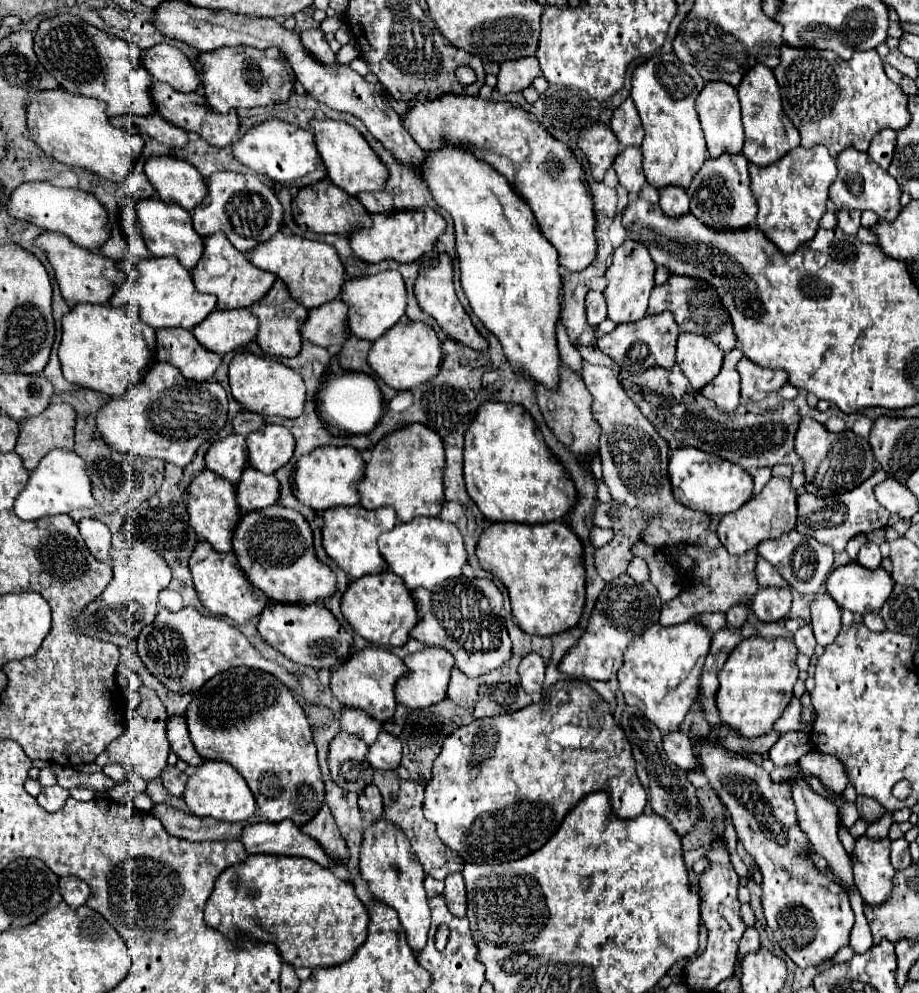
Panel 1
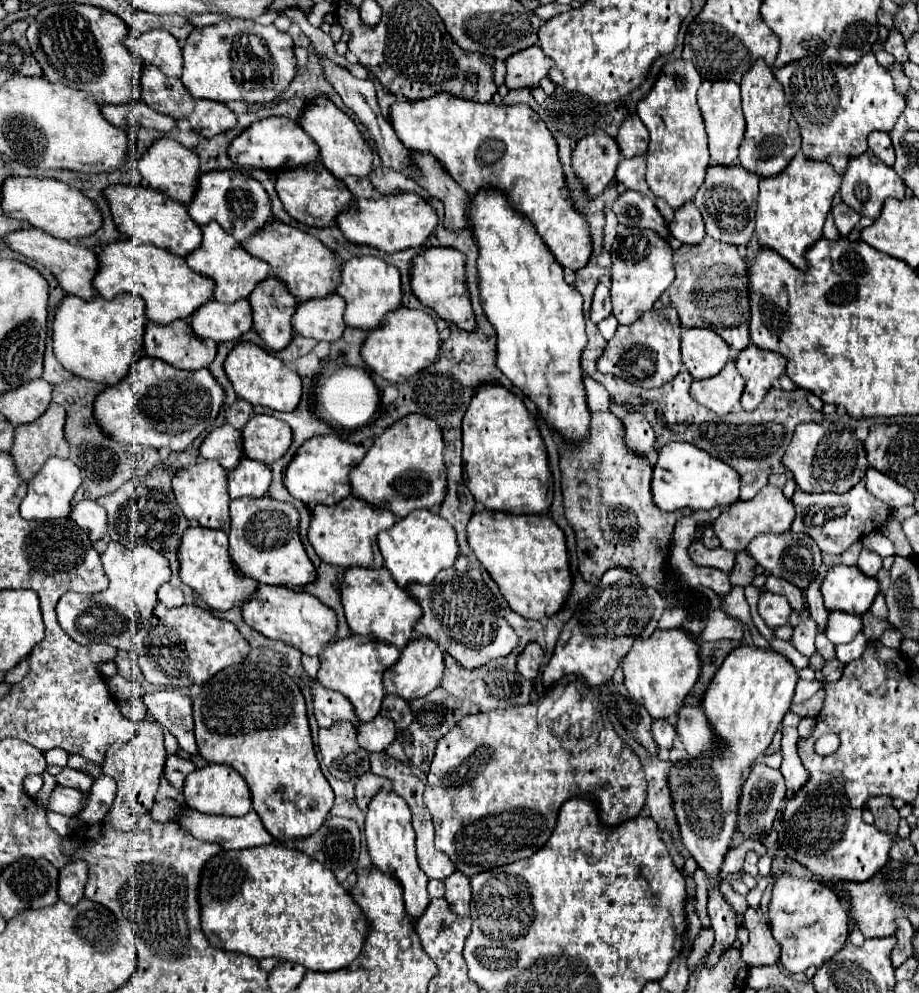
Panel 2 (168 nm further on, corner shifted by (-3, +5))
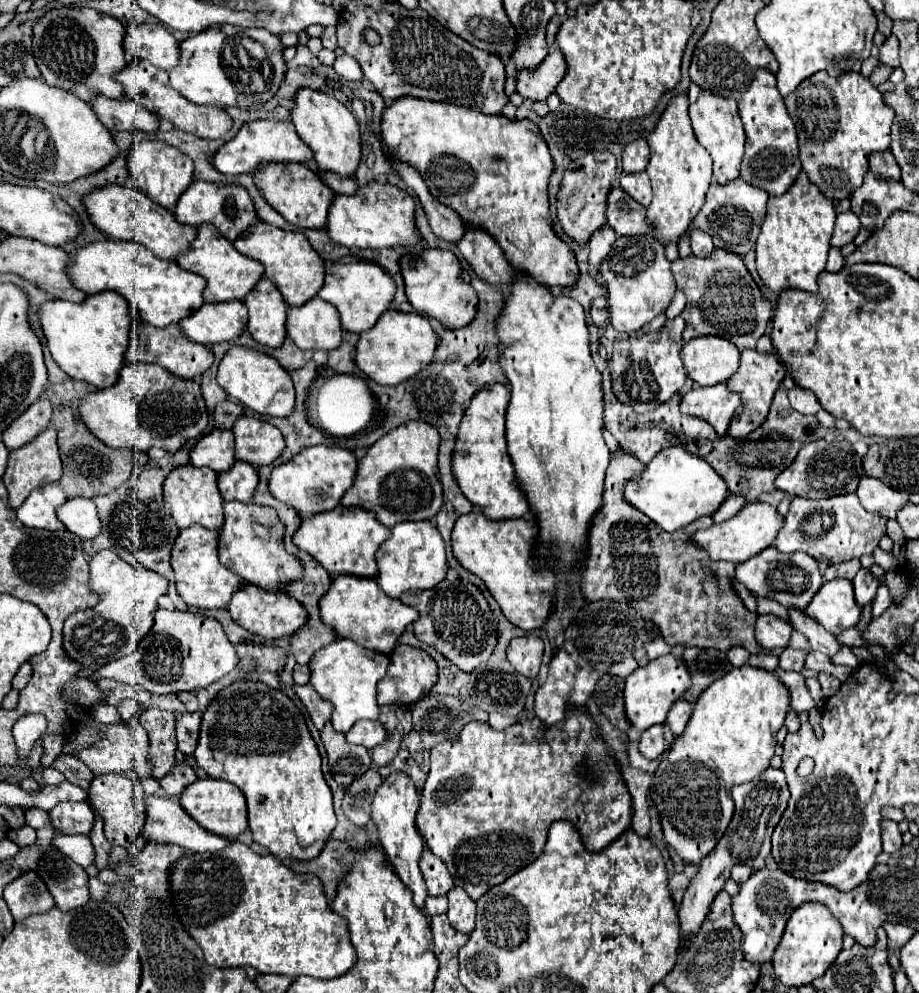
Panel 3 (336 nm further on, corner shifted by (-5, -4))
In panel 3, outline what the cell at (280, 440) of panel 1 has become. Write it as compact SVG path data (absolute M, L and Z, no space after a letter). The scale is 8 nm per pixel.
M242 415L236 421L236 427L232 427L232 433L236 439L236 459L254 467L270 465L284 451L282 433L256 417Z

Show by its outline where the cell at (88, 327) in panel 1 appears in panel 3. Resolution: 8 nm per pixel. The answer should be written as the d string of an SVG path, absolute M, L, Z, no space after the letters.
M100 291L92 297L88 295L84 303L52 299L40 305L38 321L54 363L68 377L86 381L98 389L118 381L132 327L132 309L124 295L118 295L116 291Z

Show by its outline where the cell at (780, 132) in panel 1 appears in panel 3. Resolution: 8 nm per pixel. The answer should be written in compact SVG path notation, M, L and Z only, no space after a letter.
M764 67L756 71L750 89L738 101L738 113L746 131L746 151L742 159L740 177L746 183L760 187L774 197L784 195L796 181L798 173L802 171L798 159L798 137L794 121L790 119L784 107L784 99L778 93L776 77L768 73Z

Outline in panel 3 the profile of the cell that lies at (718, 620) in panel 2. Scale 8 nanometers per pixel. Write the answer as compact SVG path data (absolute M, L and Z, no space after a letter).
M732 647L726 655L728 655L728 659L734 663L734 667L742 667L742 665L746 665L748 659L750 659L750 653L748 653L744 647Z

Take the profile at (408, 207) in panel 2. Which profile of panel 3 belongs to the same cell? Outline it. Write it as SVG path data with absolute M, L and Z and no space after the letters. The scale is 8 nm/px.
M368 183L358 187L354 195L336 195L332 201L326 231L328 237L344 247L356 249L382 249L396 245L414 245L418 241L414 233L414 199L396 185L390 183Z

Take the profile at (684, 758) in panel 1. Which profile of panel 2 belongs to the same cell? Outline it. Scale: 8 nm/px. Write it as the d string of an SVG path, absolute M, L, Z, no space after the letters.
M654 720L652 724L652 734L654 734L654 740L658 742L660 748L666 748L670 750L672 748L672 742L676 740L676 730L674 726L668 722L668 720Z

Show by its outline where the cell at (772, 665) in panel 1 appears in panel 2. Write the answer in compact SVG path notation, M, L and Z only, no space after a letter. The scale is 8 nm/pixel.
M748 644L734 648L712 678L702 700L702 710L722 740L722 752L696 760L694 764L676 764L670 768L670 788L676 818L682 830L682 842L698 866L706 872L710 882L708 914L714 930L714 946L704 960L708 968L716 966L718 958L736 940L736 912L728 906L726 896L720 892L718 876L736 832L736 802L742 772L770 746L784 714L792 704L796 680L798 674L784 654Z

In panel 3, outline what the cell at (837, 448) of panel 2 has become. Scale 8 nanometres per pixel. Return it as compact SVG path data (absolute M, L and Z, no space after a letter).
M820 439L814 443L806 443L800 449L800 455L792 461L792 467L776 477L774 485L776 489L790 495L800 495L806 499L828 499L844 493L854 493L862 475L862 459L854 453L852 445L846 439L836 439L830 443L826 439Z

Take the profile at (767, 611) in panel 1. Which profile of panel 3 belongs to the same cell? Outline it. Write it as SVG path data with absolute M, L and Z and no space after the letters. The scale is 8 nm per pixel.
M758 615L758 621L754 627L756 627L756 641L762 649L768 649L768 651L784 649L790 641L792 627L776 615Z

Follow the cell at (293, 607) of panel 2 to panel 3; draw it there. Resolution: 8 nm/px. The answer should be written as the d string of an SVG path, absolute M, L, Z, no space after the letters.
M244 583L244 587L240 587L240 591L236 591L236 595L232 595L232 599L228 603L228 611L230 611L232 619L238 625L242 625L246 631L266 637L266 639L292 635L306 623L304 607L300 607L300 603L296 603L296 599L292 599L288 593L260 591L260 587L252 587L248 583Z

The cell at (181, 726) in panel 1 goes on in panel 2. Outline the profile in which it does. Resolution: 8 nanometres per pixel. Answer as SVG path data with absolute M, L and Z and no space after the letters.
M160 690L154 694L144 694L142 702L146 704L148 714L160 722L174 738L180 748L190 756L198 754L194 742L194 722L192 722L192 700L178 690Z

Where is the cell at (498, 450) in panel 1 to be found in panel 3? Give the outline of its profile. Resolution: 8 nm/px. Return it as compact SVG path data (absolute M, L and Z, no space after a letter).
M502 383L484 385L464 409L460 431L452 453L452 473L464 497L478 507L488 519L530 517L530 505L518 487L514 467L506 451L506 407L510 391Z

